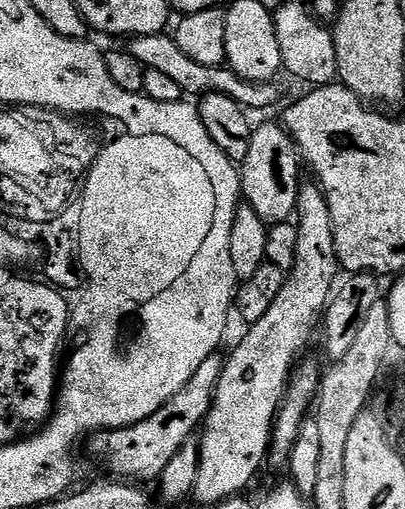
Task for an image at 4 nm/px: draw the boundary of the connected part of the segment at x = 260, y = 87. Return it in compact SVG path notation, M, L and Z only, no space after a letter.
M163 32L152 36L131 38L128 42L128 49L130 54L136 56L136 60L140 60L140 64L145 66L147 70L161 72L169 76L171 80L176 80L176 84L180 84L183 95L223 94L232 100L236 100L250 112L266 110L269 106L274 106L278 102L278 90L274 82L249 82L240 76L236 76L236 72L232 72L225 65L205 66L204 64L196 64L196 60L190 59L181 50L180 44L174 42L169 33Z

